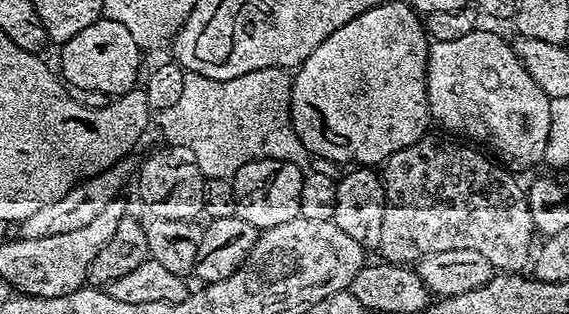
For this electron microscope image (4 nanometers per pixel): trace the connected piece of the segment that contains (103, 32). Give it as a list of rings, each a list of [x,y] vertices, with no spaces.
[[[101,18],[93,22],[93,26],[79,31],[74,38],[69,38],[69,42],[65,42],[58,52],[60,68],[58,71],[72,89],[97,90],[108,98],[114,98],[124,96],[140,83],[141,50],[137,42],[133,42],[133,34],[129,34],[129,30],[121,26],[121,22]]]

